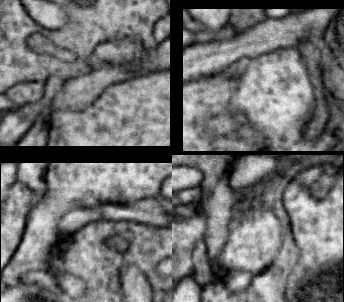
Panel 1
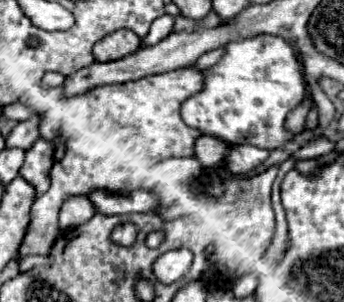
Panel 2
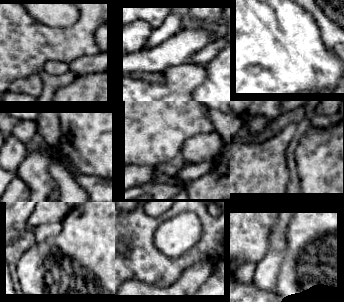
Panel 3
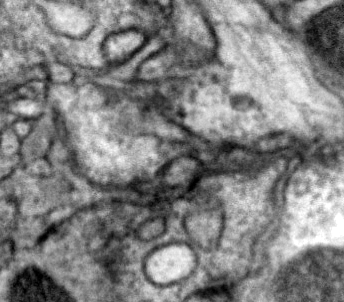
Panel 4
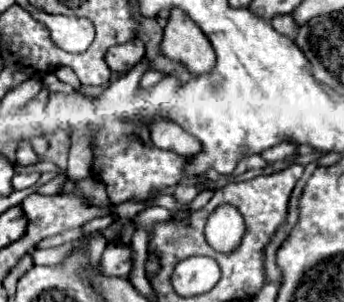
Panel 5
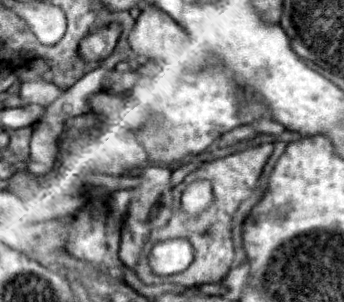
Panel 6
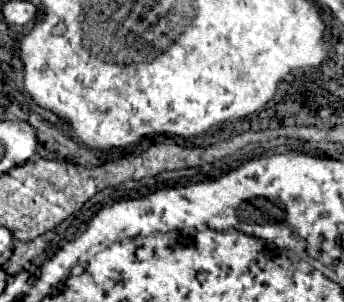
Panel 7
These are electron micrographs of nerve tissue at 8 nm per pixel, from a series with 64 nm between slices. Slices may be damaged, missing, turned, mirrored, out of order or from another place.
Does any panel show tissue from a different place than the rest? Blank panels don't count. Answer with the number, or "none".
7

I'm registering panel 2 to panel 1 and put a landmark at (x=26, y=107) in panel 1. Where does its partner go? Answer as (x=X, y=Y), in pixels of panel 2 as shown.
(x=34, y=116)

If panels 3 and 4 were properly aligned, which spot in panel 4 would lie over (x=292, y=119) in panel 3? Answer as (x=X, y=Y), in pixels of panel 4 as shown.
(x=285, y=157)

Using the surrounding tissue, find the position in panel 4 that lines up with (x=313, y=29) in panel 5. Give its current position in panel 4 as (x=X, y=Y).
(x=315, y=24)

